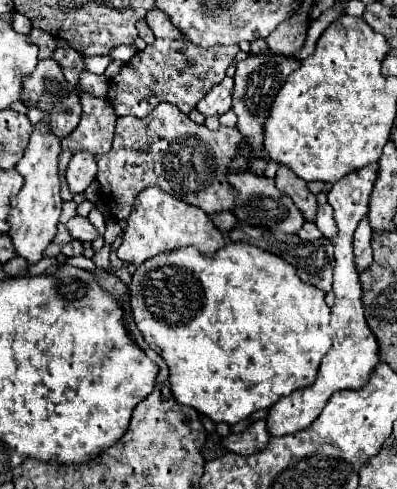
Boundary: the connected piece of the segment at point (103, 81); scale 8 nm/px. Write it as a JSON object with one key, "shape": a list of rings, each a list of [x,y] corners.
{"shape":[[[83,70],[79,74],[79,90],[87,90],[87,94],[95,94],[95,98],[105,98],[107,96],[107,90],[109,90],[109,80],[105,74],[97,76],[97,74],[91,74],[87,70]]]}

